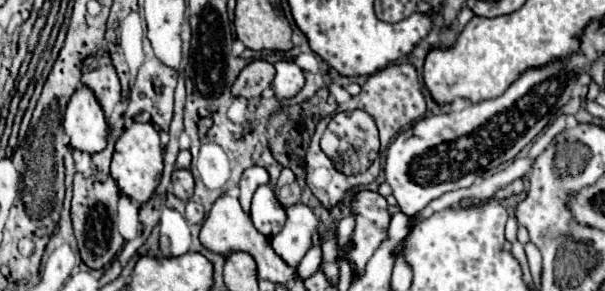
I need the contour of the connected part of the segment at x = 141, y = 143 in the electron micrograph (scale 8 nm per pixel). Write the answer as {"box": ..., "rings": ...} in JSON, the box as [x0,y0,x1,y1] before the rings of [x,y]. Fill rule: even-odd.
{"box":[111,122,163,204],"rings":[[[135,122],[131,128],[127,128],[121,134],[121,138],[115,144],[111,176],[115,178],[119,190],[125,196],[143,204],[151,198],[151,194],[159,186],[161,172],[163,172],[163,148],[161,148],[161,140],[159,140],[159,130],[151,122]]]}

